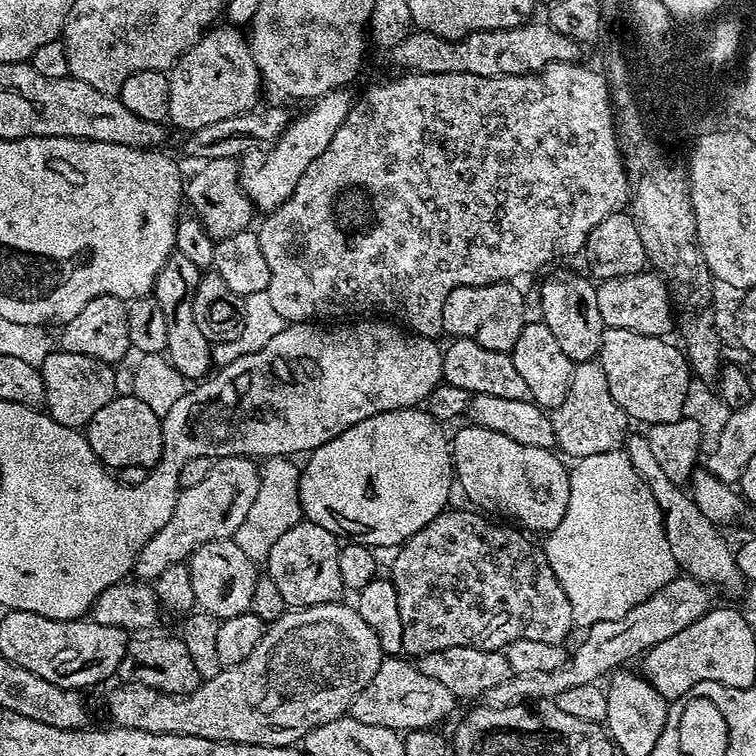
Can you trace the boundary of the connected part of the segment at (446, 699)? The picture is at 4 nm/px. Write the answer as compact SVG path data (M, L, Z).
M385 658L380 661L378 674L374 674L354 698L350 714L358 722L366 722L366 726L386 726L407 734L413 730L431 729L439 720L446 719L457 704L456 697L446 690L446 686L434 682L434 678L426 678L411 659Z

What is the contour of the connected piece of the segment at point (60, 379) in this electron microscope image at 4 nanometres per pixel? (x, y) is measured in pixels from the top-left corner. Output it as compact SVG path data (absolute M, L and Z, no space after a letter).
M53 350L38 367L44 383L43 407L48 415L54 418L54 422L67 428L83 429L90 422L90 418L94 418L94 414L98 414L102 406L106 406L106 402L118 395L117 369L98 358L86 358L86 354Z

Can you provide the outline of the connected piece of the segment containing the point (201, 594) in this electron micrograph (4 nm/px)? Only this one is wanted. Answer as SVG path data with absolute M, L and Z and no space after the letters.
M235 539L206 542L192 552L186 563L190 570L190 586L194 586L195 607L199 611L208 612L218 621L238 618L238 614L252 611L258 564L242 554Z

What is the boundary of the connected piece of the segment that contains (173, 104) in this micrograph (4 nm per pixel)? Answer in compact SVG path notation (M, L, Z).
M213 26L204 35L196 41L194 46L190 46L187 50L182 53L176 60L176 63L172 65L170 71L167 73L168 81L170 82L170 106L168 107L168 120L171 123L176 123L178 127L184 128L185 133L197 132L202 126L211 126L214 122L222 122L222 118L234 118L234 114L242 114L243 112L253 111L257 107L256 99L260 96L260 84L262 85L262 77L258 66L254 62L252 57L252 50L249 41L246 39L239 27L227 26L228 28L220 28L221 26Z

